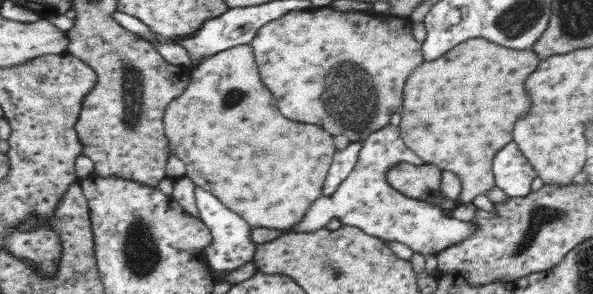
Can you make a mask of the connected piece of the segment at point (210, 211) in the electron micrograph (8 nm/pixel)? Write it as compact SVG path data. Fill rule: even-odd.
M201 186L195 188L195 198L197 198L197 208L201 212L201 220L205 222L205 226L209 228L209 232L213 236L213 242L205 250L205 258L207 258L207 264L209 264L213 276L223 276L249 262L255 262L255 252L257 252L259 244L255 244L251 238L253 228L249 226L249 222L245 222L239 214L229 210L217 196L213 196L209 190L205 190Z

